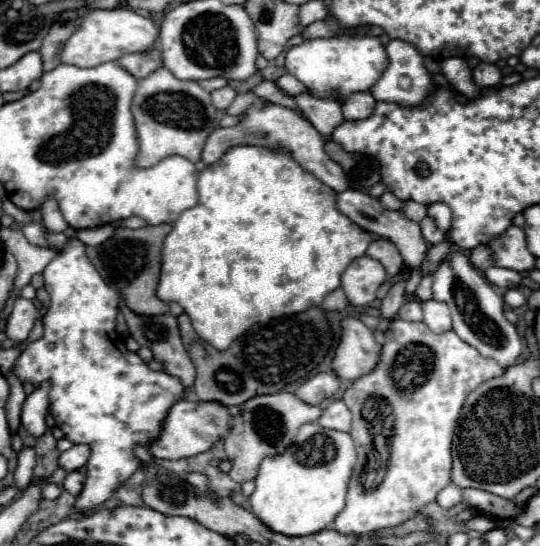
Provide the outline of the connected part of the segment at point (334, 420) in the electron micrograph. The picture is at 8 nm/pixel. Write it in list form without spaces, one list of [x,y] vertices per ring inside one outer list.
[[[332,400],[324,408],[324,412],[318,420],[318,424],[322,424],[324,428],[342,430],[342,432],[350,432],[350,422],[352,422],[352,414],[348,412],[348,406],[342,400]]]

